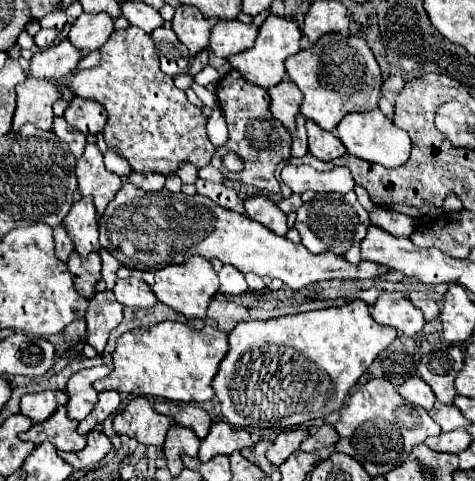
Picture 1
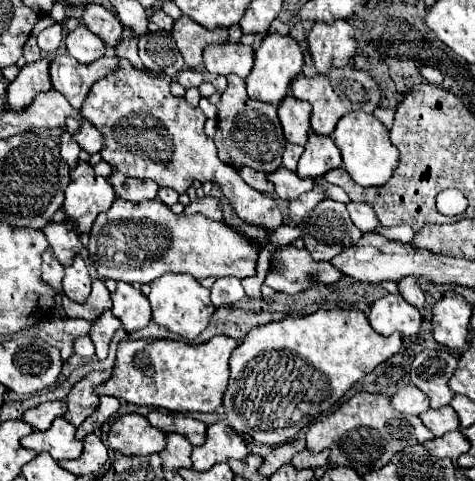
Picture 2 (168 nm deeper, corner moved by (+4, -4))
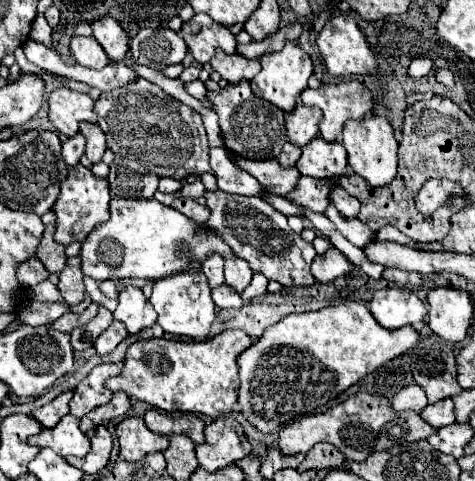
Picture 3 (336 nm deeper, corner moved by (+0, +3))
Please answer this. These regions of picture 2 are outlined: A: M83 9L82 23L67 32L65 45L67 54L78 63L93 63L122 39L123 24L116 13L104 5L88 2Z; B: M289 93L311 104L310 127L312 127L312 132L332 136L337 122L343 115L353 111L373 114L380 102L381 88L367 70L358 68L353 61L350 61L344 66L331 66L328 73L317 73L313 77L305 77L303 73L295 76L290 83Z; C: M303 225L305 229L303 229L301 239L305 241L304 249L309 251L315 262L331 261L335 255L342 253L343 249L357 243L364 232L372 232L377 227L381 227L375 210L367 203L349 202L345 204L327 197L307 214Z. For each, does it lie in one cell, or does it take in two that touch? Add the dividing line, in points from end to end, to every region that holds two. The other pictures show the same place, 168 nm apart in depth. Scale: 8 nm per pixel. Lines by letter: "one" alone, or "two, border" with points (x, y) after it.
A: two, border (82, 23), (92, 30), (109, 50)
B: one
C: two, border (346, 204), (351, 221), (363, 232)

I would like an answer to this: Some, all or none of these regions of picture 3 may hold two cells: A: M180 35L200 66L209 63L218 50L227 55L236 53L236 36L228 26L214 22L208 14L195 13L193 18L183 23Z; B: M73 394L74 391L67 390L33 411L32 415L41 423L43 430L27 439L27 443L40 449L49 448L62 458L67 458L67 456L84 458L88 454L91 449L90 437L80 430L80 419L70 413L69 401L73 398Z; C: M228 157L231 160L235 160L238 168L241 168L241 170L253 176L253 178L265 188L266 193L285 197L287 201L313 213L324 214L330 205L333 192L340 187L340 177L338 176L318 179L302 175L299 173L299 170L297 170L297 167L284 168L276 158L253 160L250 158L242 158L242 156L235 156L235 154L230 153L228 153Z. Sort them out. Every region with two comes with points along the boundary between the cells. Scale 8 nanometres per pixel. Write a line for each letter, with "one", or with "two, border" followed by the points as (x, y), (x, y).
A: one
B: two, border (69, 413), (53, 427), (43, 428)
C: two, border (302, 175), (295, 182), (294, 187), (283, 196)

